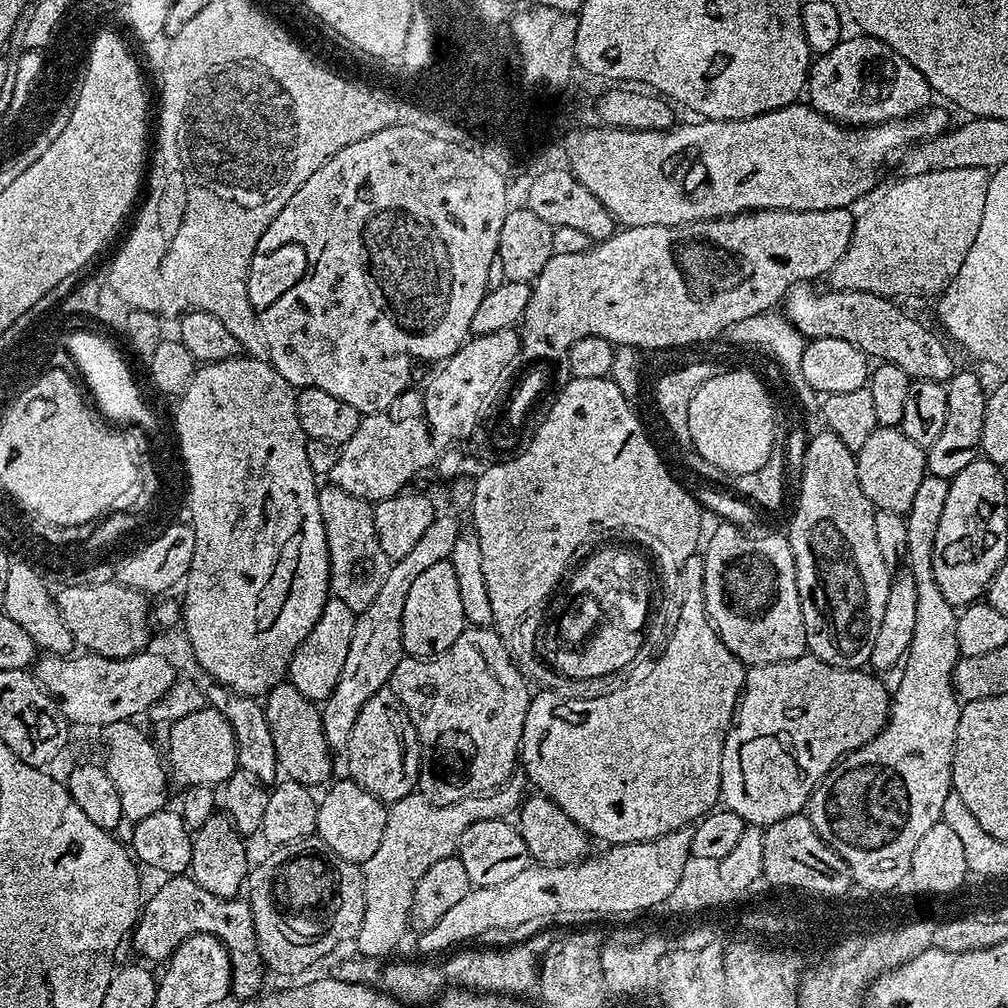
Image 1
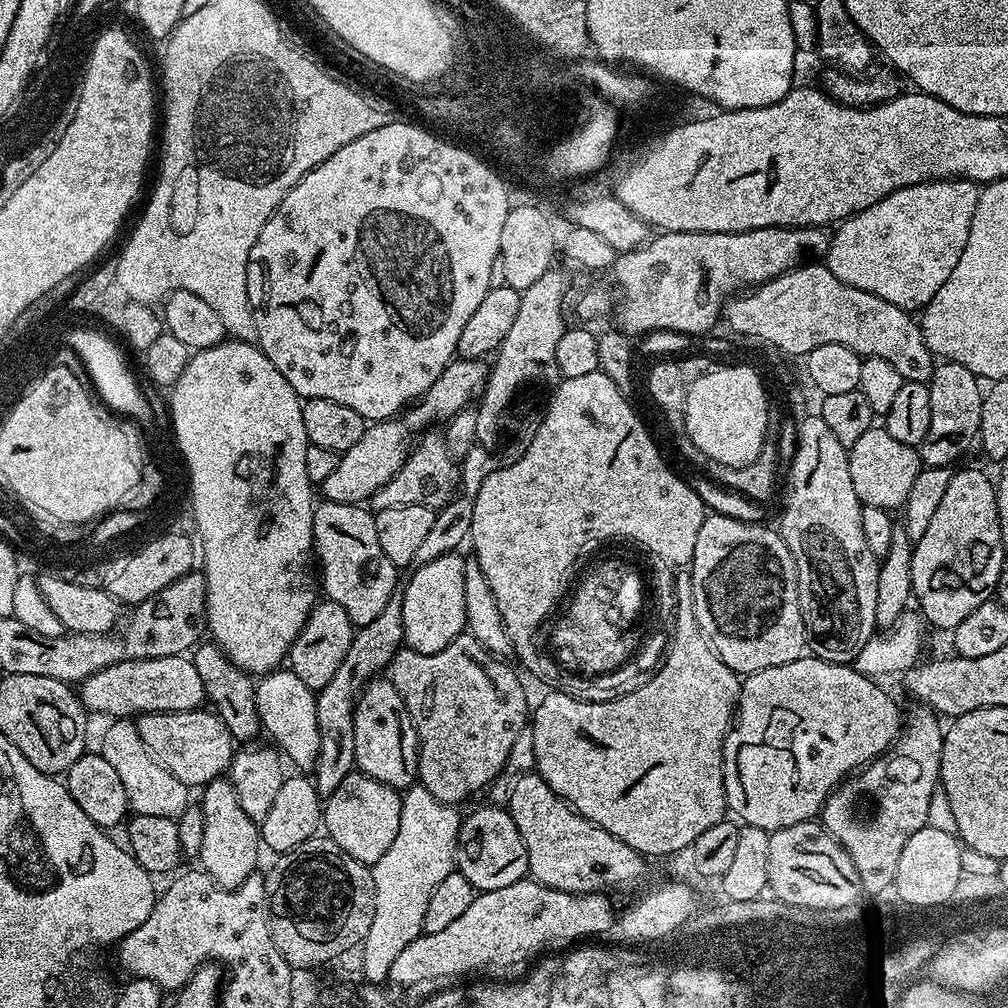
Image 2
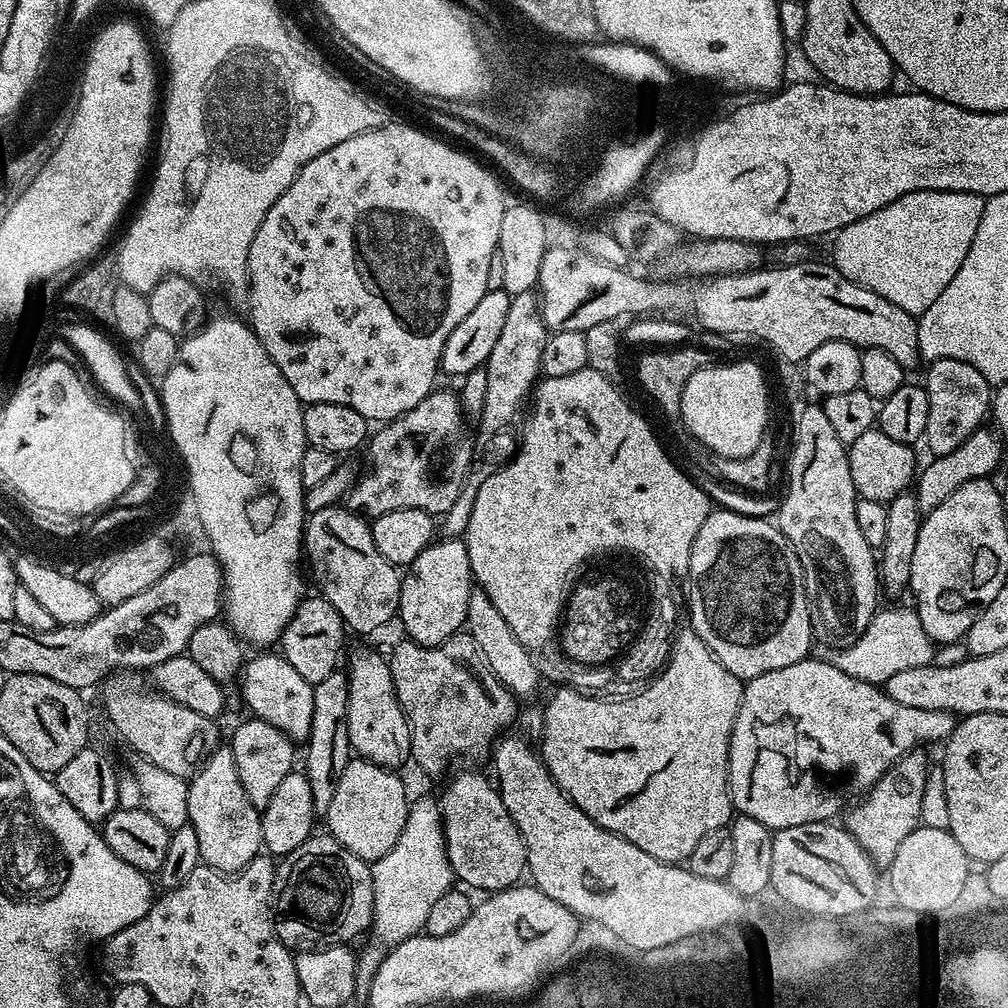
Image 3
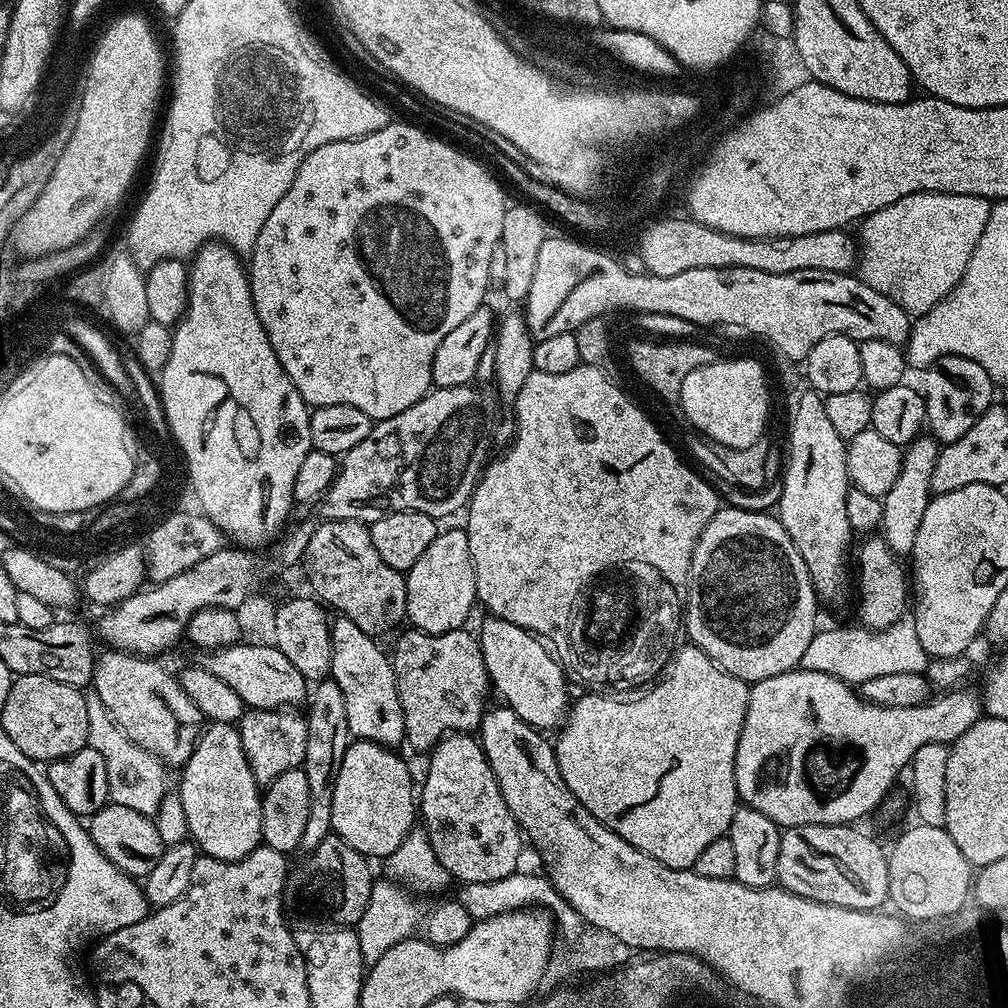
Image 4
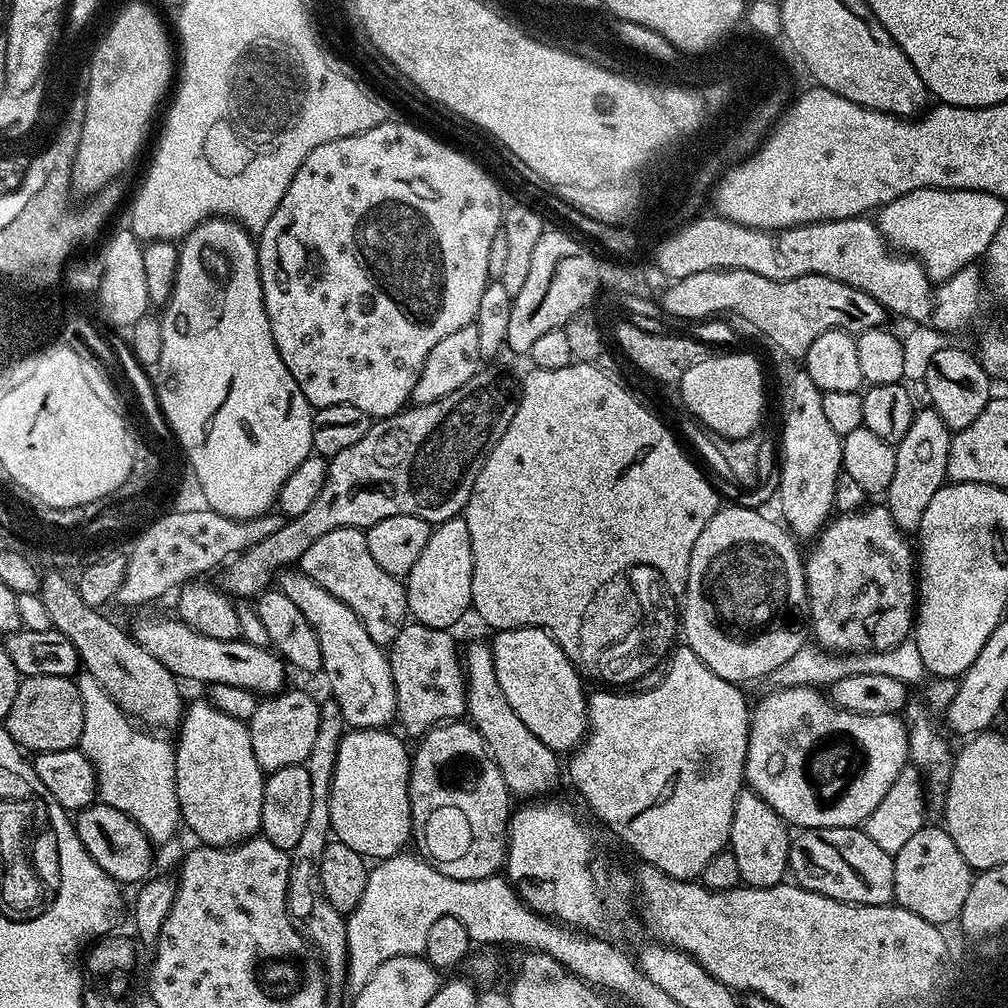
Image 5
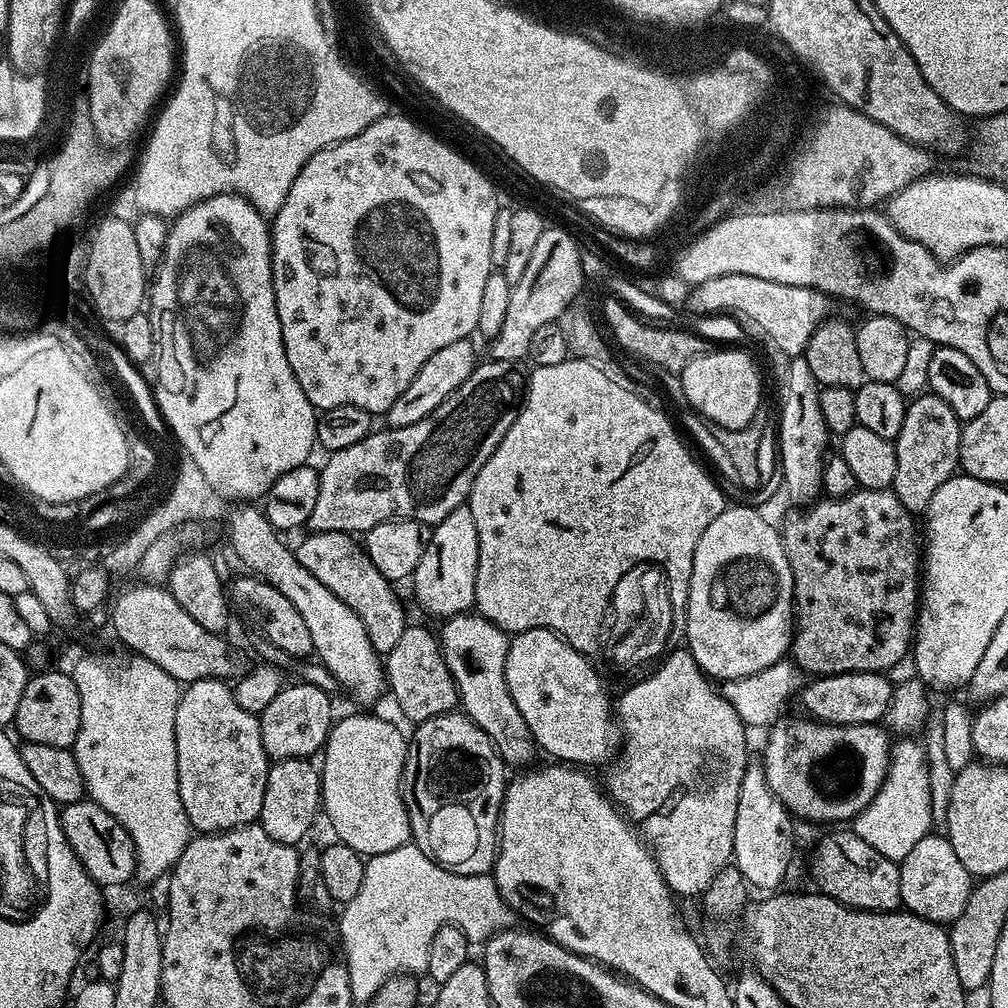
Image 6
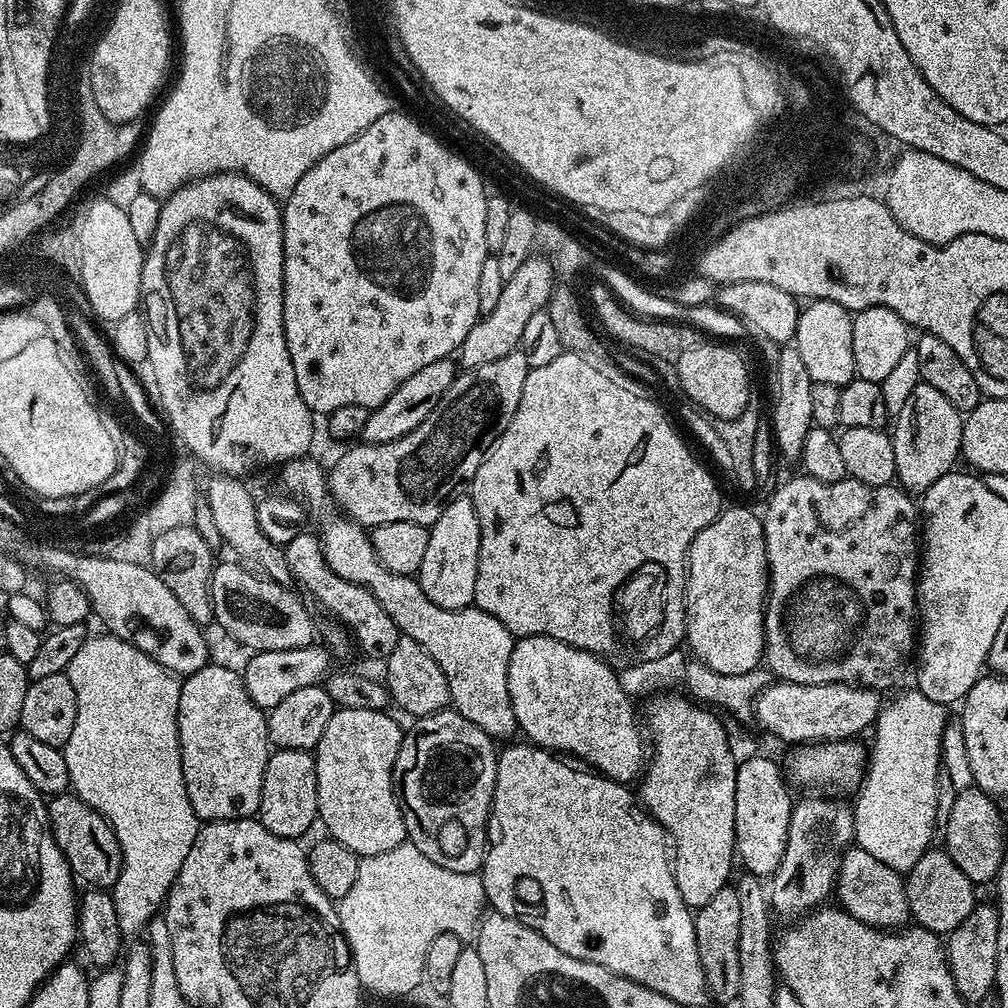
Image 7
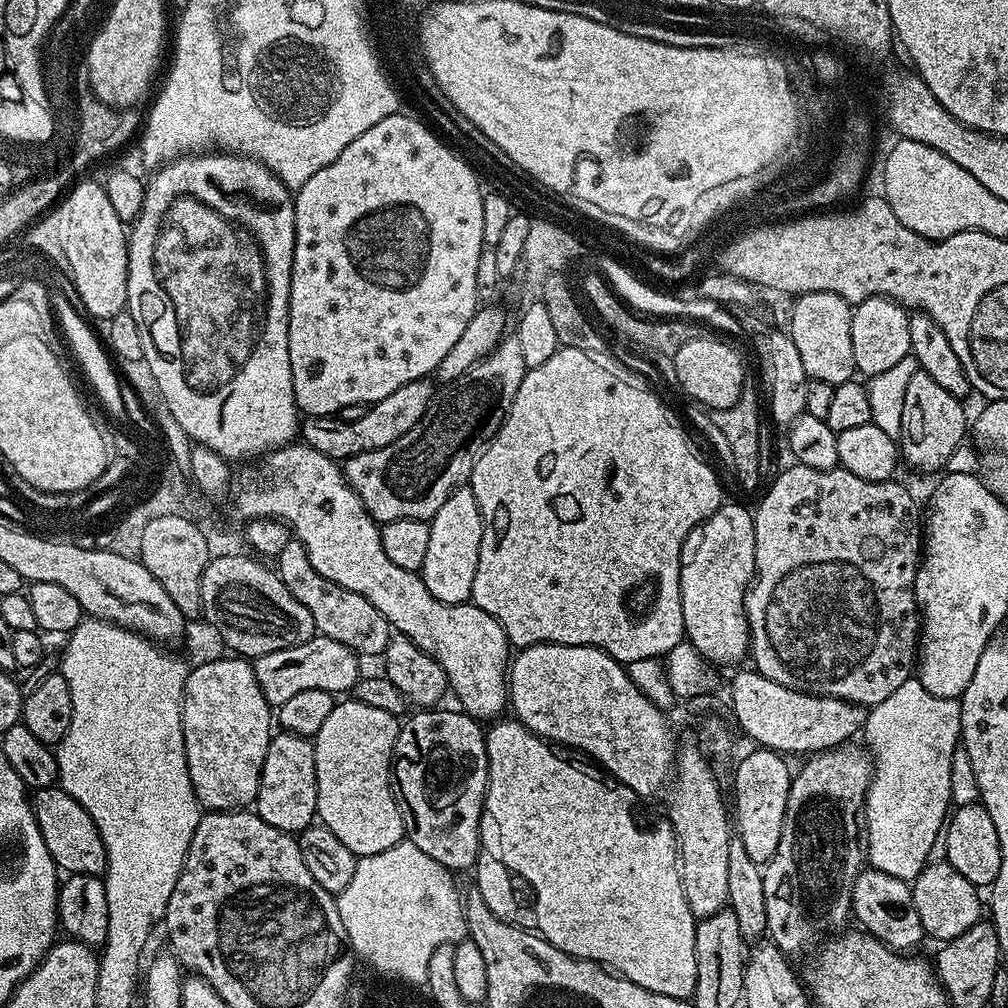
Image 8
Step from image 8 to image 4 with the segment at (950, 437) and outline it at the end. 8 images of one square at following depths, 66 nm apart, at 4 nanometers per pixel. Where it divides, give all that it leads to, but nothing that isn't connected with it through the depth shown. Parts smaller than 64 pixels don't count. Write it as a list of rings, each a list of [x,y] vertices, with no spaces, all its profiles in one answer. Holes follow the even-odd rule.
[[[921,434],[903,449],[904,461],[898,472],[898,478],[894,478],[894,486],[890,486],[888,493],[882,498],[882,522],[879,531],[882,533],[886,546],[890,546],[893,552],[901,558],[911,557],[914,541],[918,539],[918,529],[922,523],[922,514],[926,514],[926,506],[933,498],[933,490],[930,486],[930,477],[934,474],[934,464],[938,462],[938,454],[941,445],[935,436]]]

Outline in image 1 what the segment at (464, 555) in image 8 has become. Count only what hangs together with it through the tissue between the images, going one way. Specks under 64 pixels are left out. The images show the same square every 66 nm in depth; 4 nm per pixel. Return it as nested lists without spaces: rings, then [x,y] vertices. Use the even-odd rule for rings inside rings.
[[[446,559],[438,562],[436,568],[423,572],[422,578],[414,578],[414,586],[410,586],[404,611],[404,651],[409,657],[430,660],[450,650],[452,640],[458,638],[461,630],[458,578],[452,576],[451,559]]]

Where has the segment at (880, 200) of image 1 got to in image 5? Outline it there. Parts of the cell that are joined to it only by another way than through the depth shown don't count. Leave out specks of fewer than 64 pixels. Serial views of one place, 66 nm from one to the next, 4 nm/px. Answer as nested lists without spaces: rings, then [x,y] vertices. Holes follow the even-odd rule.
[[[923,188],[902,194],[879,209],[878,227],[893,249],[918,258],[928,277],[939,282],[975,265],[976,256],[987,253],[998,226],[1006,219],[1004,208],[1005,201],[985,192]]]

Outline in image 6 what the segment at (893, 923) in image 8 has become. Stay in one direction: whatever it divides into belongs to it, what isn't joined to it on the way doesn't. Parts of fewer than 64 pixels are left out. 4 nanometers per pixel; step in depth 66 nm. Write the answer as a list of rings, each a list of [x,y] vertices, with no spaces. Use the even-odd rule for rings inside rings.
[[[854,831],[832,832],[821,838],[820,845],[816,848],[816,857],[812,860],[812,874],[820,880],[818,888],[823,895],[834,898],[847,908],[860,908],[863,912],[894,912],[901,907],[899,863],[886,858],[886,854],[878,854],[874,846],[862,842],[862,838],[858,838]]]

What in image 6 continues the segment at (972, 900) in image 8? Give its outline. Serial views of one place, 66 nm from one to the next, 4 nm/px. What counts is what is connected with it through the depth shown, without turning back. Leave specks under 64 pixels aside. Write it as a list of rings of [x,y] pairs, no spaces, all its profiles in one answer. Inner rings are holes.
[[[929,834],[906,854],[900,866],[900,903],[907,911],[926,918],[941,926],[951,925],[966,910],[966,902],[974,887],[974,877],[962,866],[954,846],[950,846],[947,835]]]

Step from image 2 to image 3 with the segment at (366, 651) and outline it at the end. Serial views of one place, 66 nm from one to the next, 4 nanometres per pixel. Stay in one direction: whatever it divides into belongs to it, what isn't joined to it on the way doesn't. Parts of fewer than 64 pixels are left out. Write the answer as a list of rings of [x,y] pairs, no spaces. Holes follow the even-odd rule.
[[[337,670],[330,678],[322,678],[312,690],[314,694],[314,718],[310,722],[310,734],[306,747],[302,752],[302,771],[310,782],[310,791],[314,794],[314,810],[317,817],[327,817],[330,801],[334,798],[334,790],[338,790],[338,778],[342,778],[342,770],[346,770],[348,761],[353,755],[350,734],[346,726],[348,713],[348,677]]]

